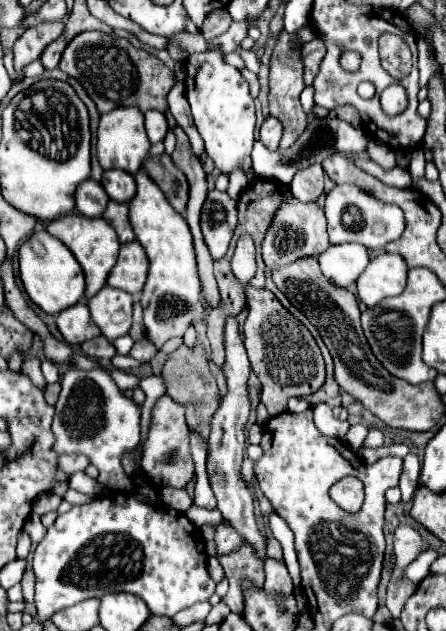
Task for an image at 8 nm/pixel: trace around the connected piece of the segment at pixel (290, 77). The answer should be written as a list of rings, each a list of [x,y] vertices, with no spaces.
[[[281,32],[277,38],[277,44],[273,48],[271,56],[271,66],[269,66],[269,112],[273,118],[277,118],[283,124],[283,138],[279,142],[279,150],[287,150],[295,144],[295,138],[299,138],[305,130],[308,119],[303,114],[303,108],[299,104],[299,94],[305,88],[303,84],[303,62],[301,62],[301,52],[293,52],[289,48],[289,42],[297,40],[297,34],[287,34]]]

